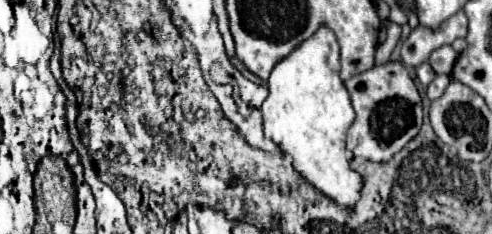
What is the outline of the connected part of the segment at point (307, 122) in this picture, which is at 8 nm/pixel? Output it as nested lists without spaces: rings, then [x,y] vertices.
[[[320,26],[310,38],[284,56],[268,78],[268,98],[262,104],[264,134],[292,158],[294,168],[320,192],[344,206],[360,198],[362,178],[352,172],[346,150],[346,132],[356,112],[350,94],[340,78],[340,48],[334,32]]]

